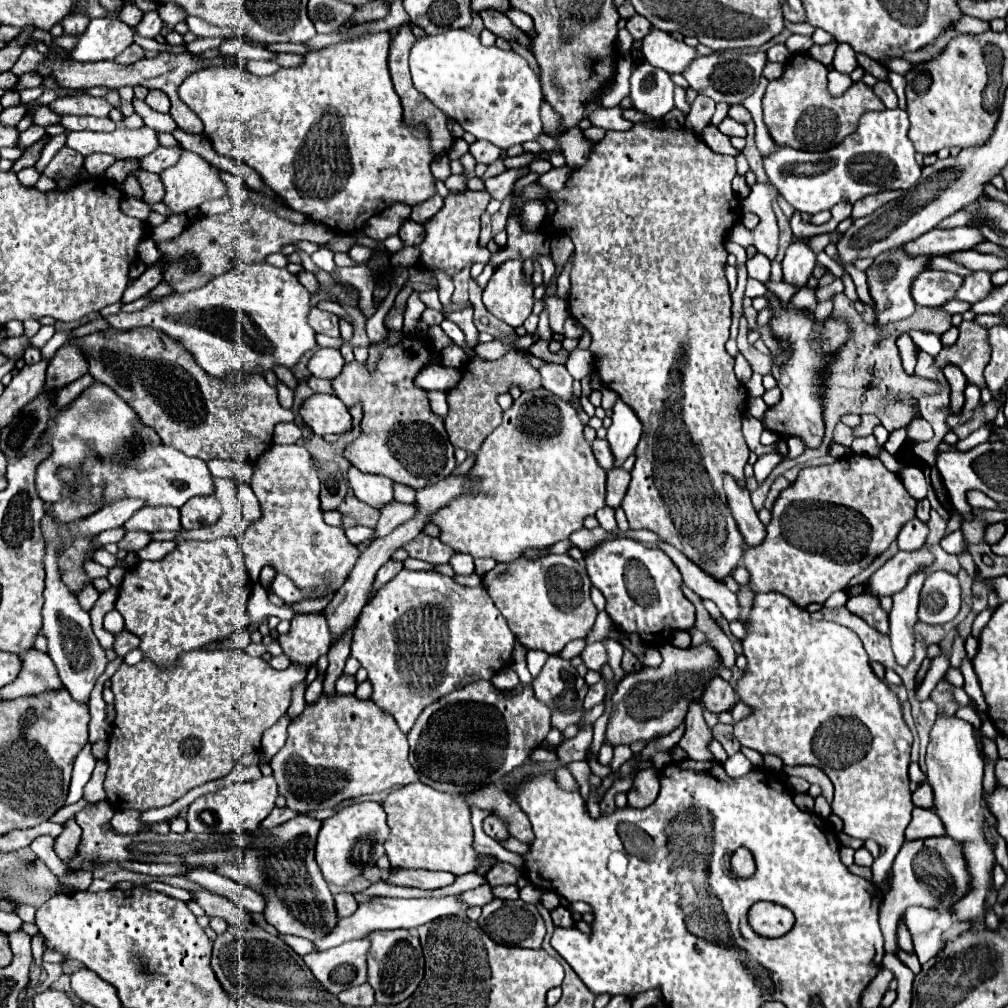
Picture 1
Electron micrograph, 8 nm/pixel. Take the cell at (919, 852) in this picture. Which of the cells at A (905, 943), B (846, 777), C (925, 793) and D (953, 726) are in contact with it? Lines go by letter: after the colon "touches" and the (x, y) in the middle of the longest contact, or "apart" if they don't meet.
A: touches (896, 934)
B: touches (896, 855)
C: apart
D: touches (964, 866)

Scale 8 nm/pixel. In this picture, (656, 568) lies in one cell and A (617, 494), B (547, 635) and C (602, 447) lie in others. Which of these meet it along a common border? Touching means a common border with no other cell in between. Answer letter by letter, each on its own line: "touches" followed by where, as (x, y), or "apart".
A: apart
B: touches (587, 573)
C: apart

